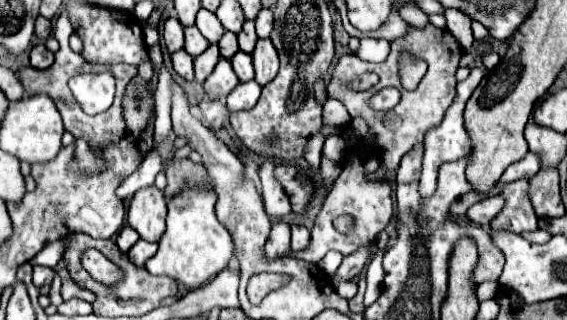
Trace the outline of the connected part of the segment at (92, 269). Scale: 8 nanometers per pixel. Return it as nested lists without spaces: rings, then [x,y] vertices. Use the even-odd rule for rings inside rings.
[[[85,250],[83,258],[81,258],[85,270],[99,282],[103,284],[115,284],[123,274],[121,270],[109,262],[107,258],[103,258],[103,254],[99,254],[99,250]]]

